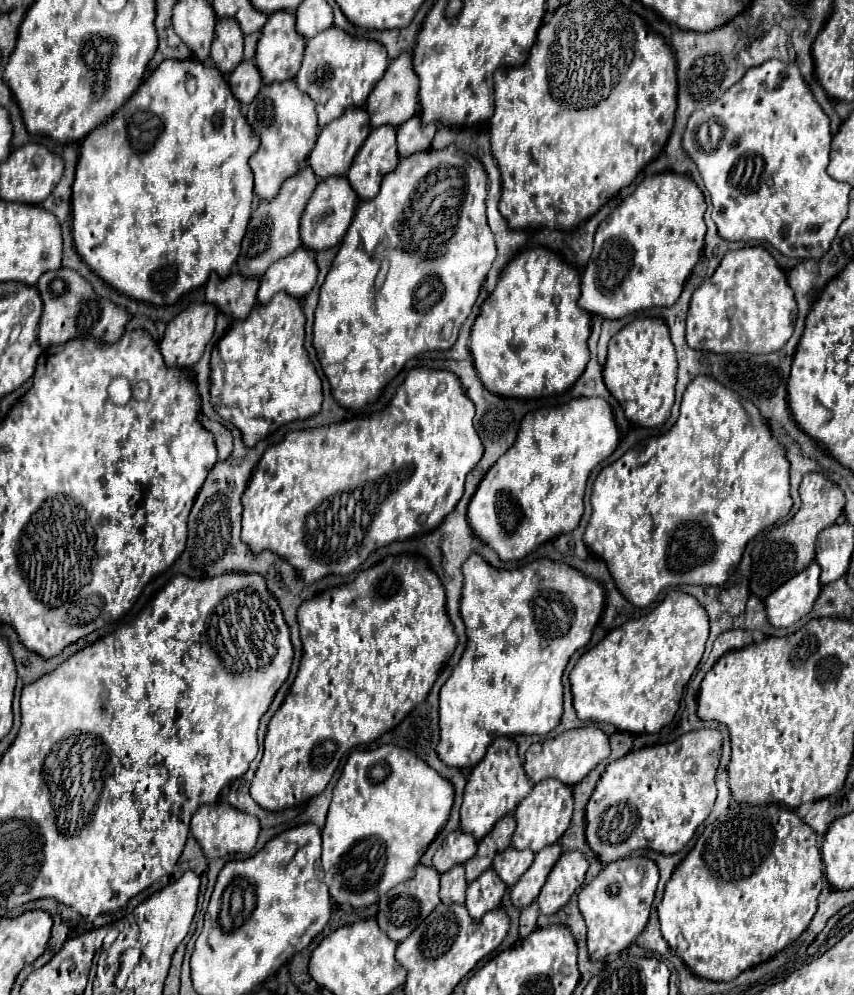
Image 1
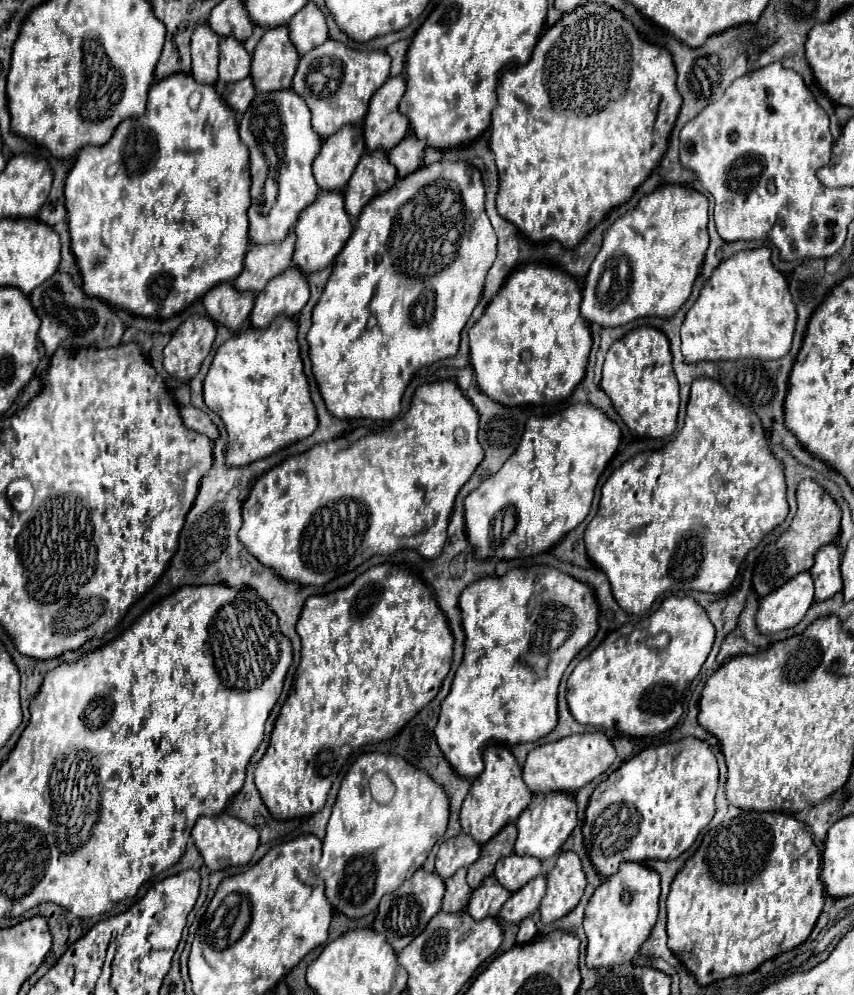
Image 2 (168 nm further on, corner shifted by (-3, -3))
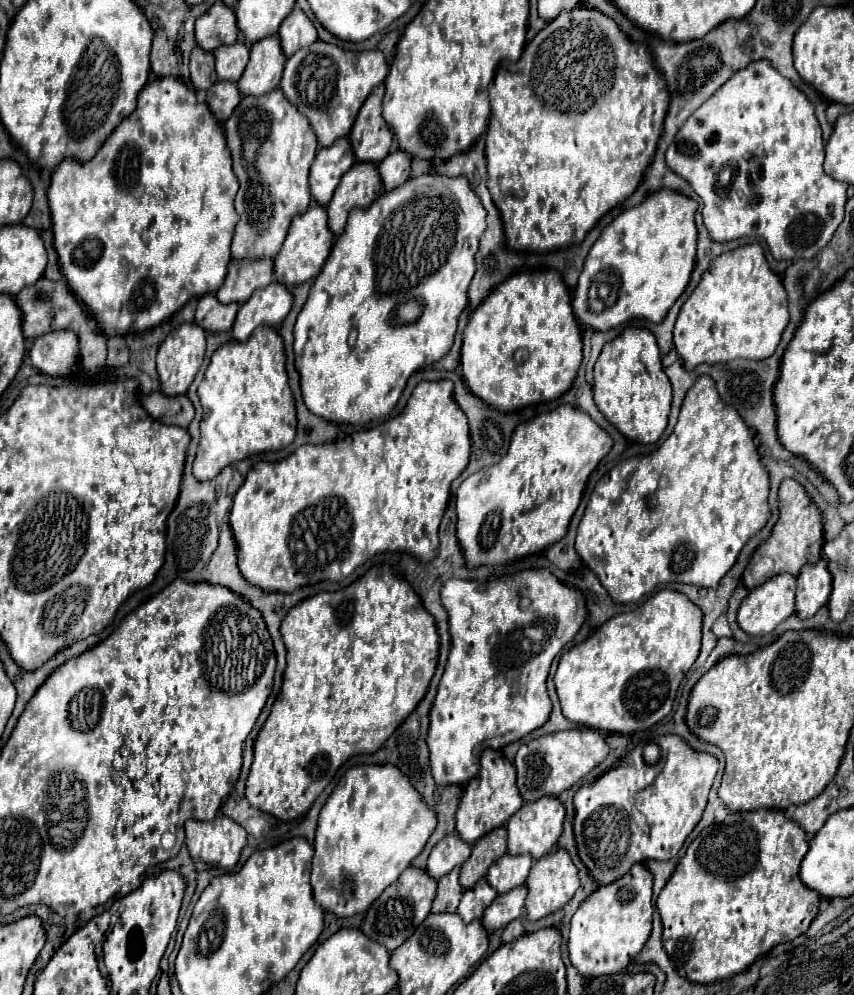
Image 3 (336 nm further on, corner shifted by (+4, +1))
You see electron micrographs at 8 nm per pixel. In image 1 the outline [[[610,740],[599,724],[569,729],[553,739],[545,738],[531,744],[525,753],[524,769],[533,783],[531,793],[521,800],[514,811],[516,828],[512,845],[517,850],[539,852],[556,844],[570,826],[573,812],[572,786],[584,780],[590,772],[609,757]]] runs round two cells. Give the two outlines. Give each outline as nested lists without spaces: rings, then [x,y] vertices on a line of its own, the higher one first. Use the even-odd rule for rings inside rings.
[[[593,724],[577,729],[569,729],[553,739],[545,738],[531,744],[525,753],[524,769],[532,783],[545,779],[559,780],[572,787],[584,780],[590,772],[609,757],[610,740],[599,724]]]
[[[545,779],[533,783],[531,793],[521,800],[514,811],[516,828],[512,836],[512,845],[517,850],[530,849],[536,853],[542,848],[556,844],[570,826],[573,800],[572,787],[566,786],[559,780]]]

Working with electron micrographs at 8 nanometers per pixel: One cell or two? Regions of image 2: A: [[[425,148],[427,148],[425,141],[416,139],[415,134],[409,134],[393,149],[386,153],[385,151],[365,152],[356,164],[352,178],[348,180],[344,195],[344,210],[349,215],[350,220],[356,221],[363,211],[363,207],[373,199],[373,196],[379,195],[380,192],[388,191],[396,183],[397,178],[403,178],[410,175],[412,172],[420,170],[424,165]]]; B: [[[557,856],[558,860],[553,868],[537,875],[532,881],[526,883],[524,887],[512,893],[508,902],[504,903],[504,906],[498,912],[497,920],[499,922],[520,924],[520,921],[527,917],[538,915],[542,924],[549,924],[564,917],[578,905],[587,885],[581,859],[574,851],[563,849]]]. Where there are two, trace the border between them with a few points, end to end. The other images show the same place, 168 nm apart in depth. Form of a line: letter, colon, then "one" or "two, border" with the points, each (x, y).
A: two, border (387, 153), (388, 161), (395, 168), (397, 177)
B: two, border (545, 872), (545, 892), (539, 902), (538, 914)

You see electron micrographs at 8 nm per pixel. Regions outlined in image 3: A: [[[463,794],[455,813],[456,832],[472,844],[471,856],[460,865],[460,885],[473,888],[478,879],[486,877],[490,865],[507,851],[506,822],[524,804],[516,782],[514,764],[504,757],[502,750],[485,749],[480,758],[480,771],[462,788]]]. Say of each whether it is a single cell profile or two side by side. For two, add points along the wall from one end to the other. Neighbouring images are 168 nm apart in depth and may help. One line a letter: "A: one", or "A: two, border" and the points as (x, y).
A: two, border (505, 826), (496, 826), (472, 844)

